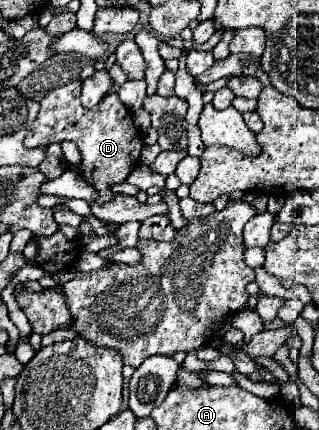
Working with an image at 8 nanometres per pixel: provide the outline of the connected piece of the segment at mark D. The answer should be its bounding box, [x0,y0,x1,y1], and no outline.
[25,80,143,204]

